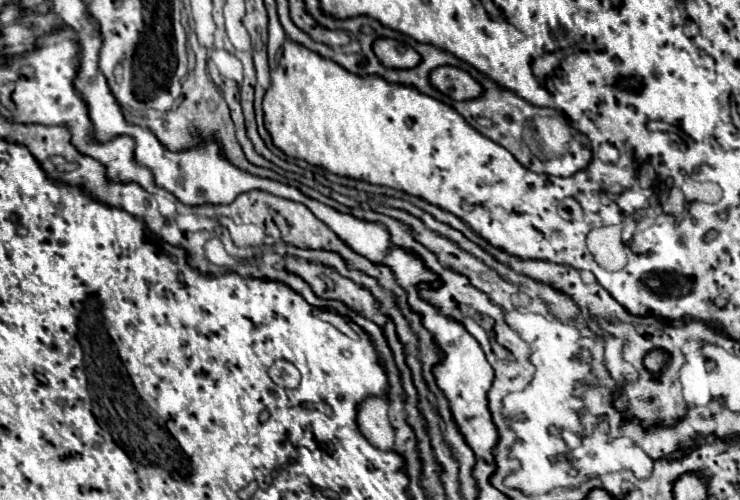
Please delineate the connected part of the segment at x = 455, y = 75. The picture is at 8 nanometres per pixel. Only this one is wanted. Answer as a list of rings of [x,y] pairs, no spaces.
[[[440,66],[430,74],[430,82],[452,100],[474,100],[480,96],[480,82],[476,82],[466,70],[454,66]]]

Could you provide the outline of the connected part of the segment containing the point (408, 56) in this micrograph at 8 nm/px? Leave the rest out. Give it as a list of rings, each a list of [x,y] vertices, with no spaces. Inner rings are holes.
[[[378,38],[374,42],[374,54],[388,68],[416,68],[420,64],[420,54],[414,48],[390,38]]]

